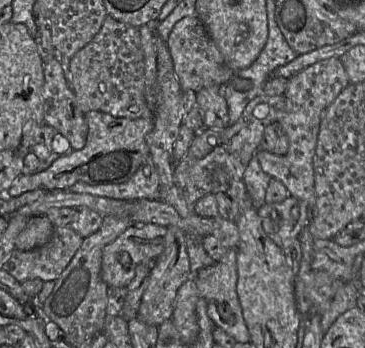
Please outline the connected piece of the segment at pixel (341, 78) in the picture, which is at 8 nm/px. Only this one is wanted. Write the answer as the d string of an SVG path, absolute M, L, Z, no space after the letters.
M339 58L319 61L289 78L284 92L288 103L287 110L278 121L279 130L288 138L289 149L282 156L262 148L255 154L263 171L271 178L281 181L289 195L306 202L311 212L316 200L313 159L321 115L349 84L348 75Z

